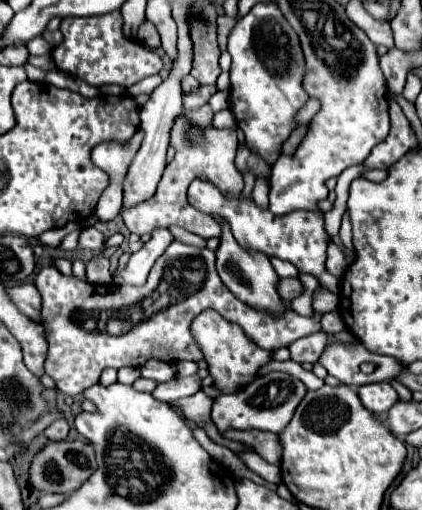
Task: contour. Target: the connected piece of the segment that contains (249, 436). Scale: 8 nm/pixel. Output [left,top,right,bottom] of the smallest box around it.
[223,429,283,465]

